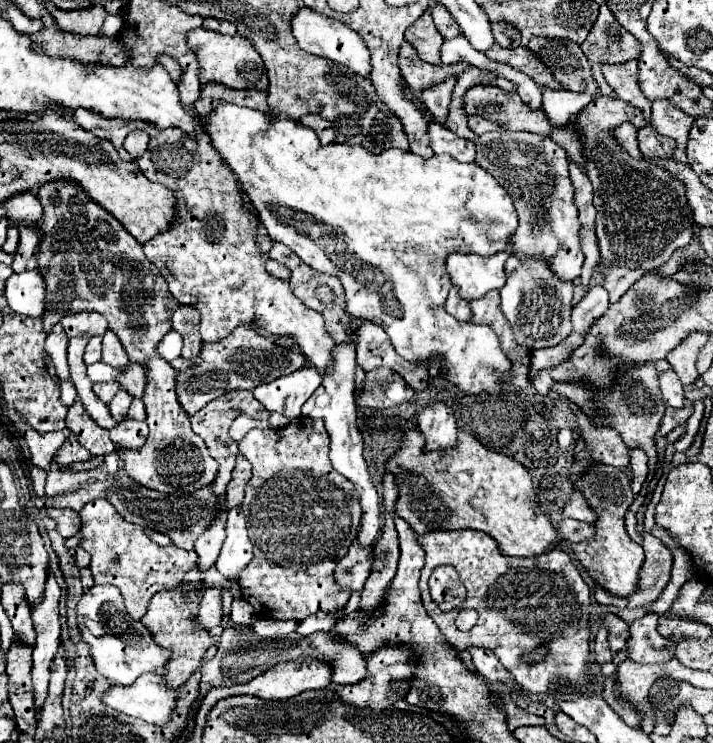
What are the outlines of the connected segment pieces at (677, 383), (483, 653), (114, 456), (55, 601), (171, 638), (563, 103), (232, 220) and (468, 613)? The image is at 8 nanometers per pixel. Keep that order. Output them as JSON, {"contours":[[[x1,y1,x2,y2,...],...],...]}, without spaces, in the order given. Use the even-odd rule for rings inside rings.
{"contours":[[[667,370,659,376,659,382,665,404,671,408,683,408,683,384,677,374,673,370]],[[471,648,469,652,471,652,471,658,473,658,473,666,475,666,475,670,481,678,485,678,487,682,507,682,507,680,511,680,511,672,489,650]],[[115,444,115,450,105,456,105,466,107,466,109,474,115,474,115,470,119,470,119,450,121,450,121,446]],[[49,572,45,590,43,590,43,598,33,608,33,622,35,622,35,632,37,632,37,644,33,648,33,686,35,686,37,712,41,710,41,706,45,702,47,684,51,678,49,666,55,656,55,650,61,644,59,598,61,598,61,588,57,586,53,572]],[[195,564,193,570,185,574,183,586,177,586,171,590,161,590,159,594,155,594,147,614,141,618,141,622,151,630,155,642,159,642,159,646,171,648,171,662,167,662,167,666,165,666,167,684,171,688,183,686,187,682,187,678,197,670,203,654,211,646,217,644,217,640,197,622,197,610,199,610,199,602,203,598,203,590,205,590,205,584,199,574,199,568]],[[543,88,543,112,549,118,551,126,567,126,571,122,571,118,575,118,575,114,579,110,583,110,583,106,587,106,587,102,591,102,593,96,589,94,571,94,567,90,553,90,553,88]],[[75,110,73,120,77,122,77,126,91,132,93,136,109,140,117,148,117,152,121,154,123,160,135,162,137,168,149,180,167,186,175,194,175,198,177,198,175,224,167,232,157,234,143,246,145,246,145,256,149,258,149,262,153,262,159,268,159,272,167,280,169,290,177,298,177,302,183,306,191,306,201,314,199,330,201,330,203,342,219,342,219,340,227,338,239,324,249,324,249,326,255,324,273,336,295,338,295,342,301,352,305,354,307,362,311,362,311,364,306,362,306,366,315,366,317,370,331,370,331,346,335,346,335,342,331,340,331,336,325,334,323,316,317,314,315,310,307,310,307,306,297,302,297,298,289,290,287,280,275,278,265,270,267,256,257,246,259,220,255,214,251,214,243,206,239,186,237,186,233,172,227,166,223,166,223,162,219,160,215,150,211,150,211,142,207,142,207,138,203,138,203,134,199,134,199,138,195,140,195,138,187,138,183,132,179,132,175,128,155,130,155,126,147,126,145,122,119,122,119,118,105,120,105,118,99,118,99,114,91,114,89,110],[133,130,145,130,149,134,149,148,137,160,131,160,129,152,123,148,125,136]],[[461,610,457,620,455,620,455,626,459,630,471,630,475,624,477,624,477,612,475,610]]]}

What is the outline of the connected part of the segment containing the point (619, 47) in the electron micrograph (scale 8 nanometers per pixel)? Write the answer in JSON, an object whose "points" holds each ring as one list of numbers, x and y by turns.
{"points":[[603,4,599,6,599,16,581,44,583,54,589,62,627,62,631,58,639,58,639,40,623,30,611,10]]}

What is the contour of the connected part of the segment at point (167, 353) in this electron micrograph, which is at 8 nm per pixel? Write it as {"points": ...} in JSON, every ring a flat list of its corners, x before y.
{"points":[[173,330,159,344,159,352,163,354,163,358,167,362,173,362,175,358,179,358,181,356,181,348,183,348,183,338,181,338,181,334,177,334]]}

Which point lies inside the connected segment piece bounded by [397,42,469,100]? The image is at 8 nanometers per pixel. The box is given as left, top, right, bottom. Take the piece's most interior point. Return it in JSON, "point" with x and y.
{"point":[417,73]}

